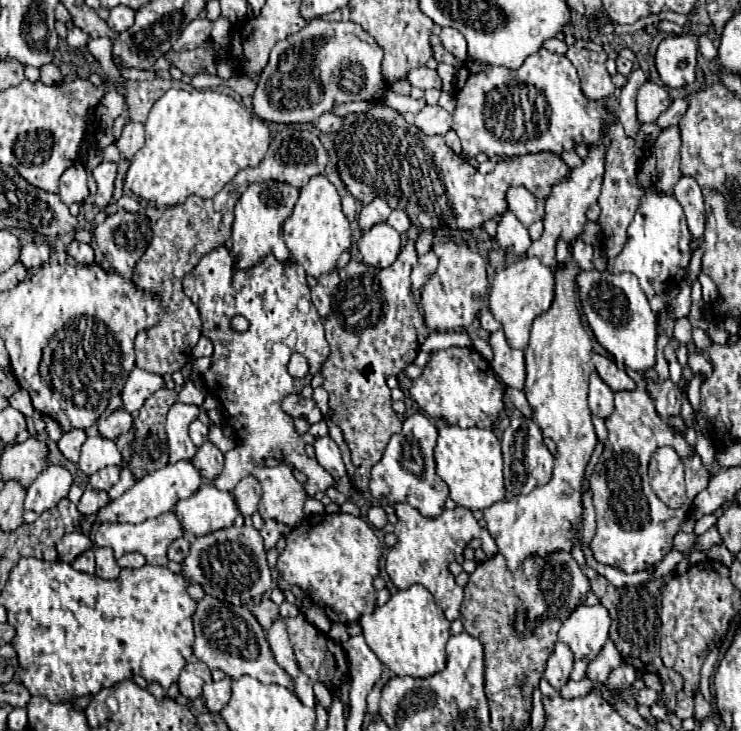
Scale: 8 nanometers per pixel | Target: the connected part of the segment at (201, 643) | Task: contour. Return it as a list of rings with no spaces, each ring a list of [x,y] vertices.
[[[205,595],[201,601],[197,601],[193,627],[195,627],[193,653],[209,669],[221,669],[231,679],[251,675],[261,683],[277,683],[293,691],[291,677],[275,663],[275,657],[265,639],[265,631],[247,607],[231,605],[227,601],[219,601],[211,595]]]

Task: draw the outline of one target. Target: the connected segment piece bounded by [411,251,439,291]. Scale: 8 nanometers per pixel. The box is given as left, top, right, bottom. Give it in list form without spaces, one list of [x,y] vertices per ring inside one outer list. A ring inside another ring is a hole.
[[[429,251],[429,253],[419,257],[419,261],[417,261],[417,265],[413,267],[413,273],[411,273],[413,291],[421,289],[431,279],[431,275],[437,271],[437,265],[439,265],[437,263],[437,255],[433,251]]]

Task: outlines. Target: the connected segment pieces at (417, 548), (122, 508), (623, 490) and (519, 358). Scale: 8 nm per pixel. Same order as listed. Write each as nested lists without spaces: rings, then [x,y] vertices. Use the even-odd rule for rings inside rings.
[[[397,503],[393,505],[397,513],[397,525],[395,525],[395,535],[397,535],[397,545],[389,549],[387,553],[387,573],[391,581],[395,583],[397,589],[407,589],[415,583],[427,587],[431,595],[435,597],[435,603],[443,609],[445,617],[449,621],[459,619],[461,615],[461,601],[463,601],[463,589],[455,585],[455,577],[449,571],[449,563],[453,561],[455,551],[461,551],[467,547],[467,543],[473,537],[479,537],[487,557],[491,559],[497,553],[495,539],[489,535],[487,529],[483,529],[475,517],[471,515],[469,509],[465,507],[455,507],[455,509],[445,509],[441,517],[437,519],[427,519],[423,517],[417,509],[413,509],[407,503]]]
[[[181,459],[179,463],[169,463],[167,467],[161,467],[159,471],[147,473],[127,493],[123,493],[119,499],[105,505],[97,513],[97,525],[101,525],[101,523],[143,523],[145,519],[159,517],[159,515],[171,511],[179,499],[191,497],[203,483],[205,483],[205,479],[203,479],[201,471],[191,461]]]
[[[643,389],[615,393],[615,413],[607,419],[607,431],[609,439],[605,443],[605,451],[589,479],[597,513],[597,533],[591,541],[591,551],[595,561],[625,573],[635,573],[657,565],[673,549],[673,537],[685,521],[695,495],[707,487],[711,473],[703,467],[697,453],[691,455],[685,439],[675,435],[657,415],[651,397]],[[663,445],[671,445],[685,465],[687,501],[679,509],[665,507],[665,503],[657,499],[649,487],[647,463],[651,459],[651,451]]]
[[[501,329],[491,333],[489,345],[495,353],[491,367],[497,379],[501,379],[507,387],[515,387],[521,391],[525,385],[525,353],[521,349],[513,349],[505,341],[505,335]]]

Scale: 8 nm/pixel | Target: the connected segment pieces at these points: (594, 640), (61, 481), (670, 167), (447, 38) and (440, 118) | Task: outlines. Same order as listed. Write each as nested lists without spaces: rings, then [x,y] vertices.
[[[579,605],[563,623],[559,641],[571,647],[575,659],[593,661],[609,639],[609,623],[611,619],[603,605]]]
[[[49,465],[27,489],[25,509],[31,509],[39,515],[55,507],[63,497],[67,497],[71,485],[73,485],[73,477],[65,467]]]
[[[667,127],[661,131],[659,139],[655,141],[655,155],[657,155],[657,191],[667,191],[673,195],[673,187],[683,175],[679,169],[679,149],[681,137],[679,127]]]
[[[443,27],[441,31],[441,43],[447,51],[451,51],[457,61],[465,61],[467,59],[467,43],[465,43],[465,37],[461,31],[453,29],[453,27]]]
[[[425,105],[415,117],[413,123],[425,133],[425,135],[445,135],[451,129],[451,113],[441,107],[429,107]]]

